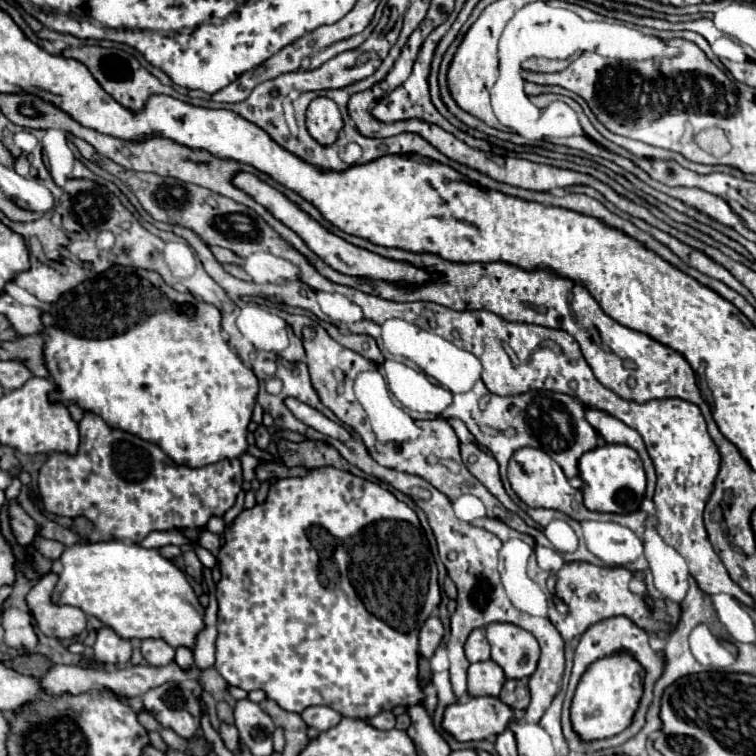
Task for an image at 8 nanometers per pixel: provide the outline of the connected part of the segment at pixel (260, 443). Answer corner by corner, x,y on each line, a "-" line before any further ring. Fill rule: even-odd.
262,424
258,426
257,430
254,432
254,436
256,445
262,450
265,450
271,442
271,434

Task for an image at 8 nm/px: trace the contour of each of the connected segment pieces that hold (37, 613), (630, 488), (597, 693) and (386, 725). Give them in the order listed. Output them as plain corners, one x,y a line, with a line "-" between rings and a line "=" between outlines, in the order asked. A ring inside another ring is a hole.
57,573
45,575
45,579
41,579
27,593
27,605
31,615
37,621
37,627
45,635
57,637
57,639
71,639
85,629
87,617
77,607
51,603
51,591
55,583
57,583
=
603,445
593,451
587,451
579,459
579,477
583,479
583,497
585,507
601,513
633,513
641,507
645,497
645,471
643,463
631,447
625,445
=
615,651
611,655
593,661
583,673
571,705
573,729
581,735
581,739
585,741
605,739
627,729
643,697
643,679
645,669
627,651
=
383,711
375,715
373,719
367,719
375,729
393,729
395,727
395,715
391,711

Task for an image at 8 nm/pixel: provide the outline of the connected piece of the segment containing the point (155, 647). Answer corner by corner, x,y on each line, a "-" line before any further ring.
143,639
141,653
155,667
167,665
175,659
175,649
171,645
167,645
163,639

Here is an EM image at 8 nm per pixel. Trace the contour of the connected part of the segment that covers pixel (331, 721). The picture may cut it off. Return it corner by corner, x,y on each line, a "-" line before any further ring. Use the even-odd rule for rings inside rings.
307,707
303,713
303,719
309,727
315,727
317,731
327,731
335,727
341,721
341,713
333,711
331,707

